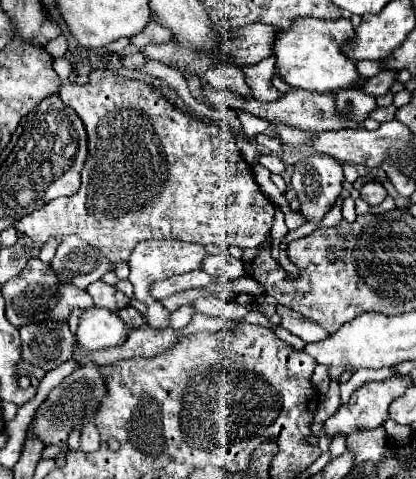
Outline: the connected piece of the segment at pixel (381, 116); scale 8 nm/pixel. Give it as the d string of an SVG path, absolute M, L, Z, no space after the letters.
M390 104L390 106L386 106L386 108L378 108L378 110L374 110L374 114L370 116L370 118L374 118L376 122L388 122L388 120L392 120L394 118L394 114L396 114L396 108Z

